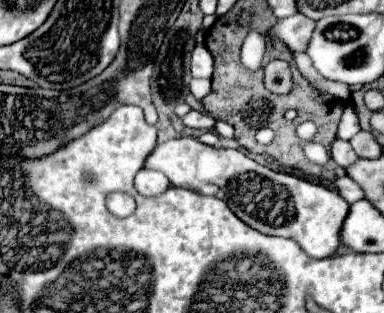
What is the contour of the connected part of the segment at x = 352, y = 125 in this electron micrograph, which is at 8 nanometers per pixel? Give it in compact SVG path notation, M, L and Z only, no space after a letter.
M348 104L348 106L344 108L344 114L342 114L340 122L338 122L338 138L350 140L350 136L354 136L358 130L360 130L360 126L358 126L358 116L354 114L352 106Z

